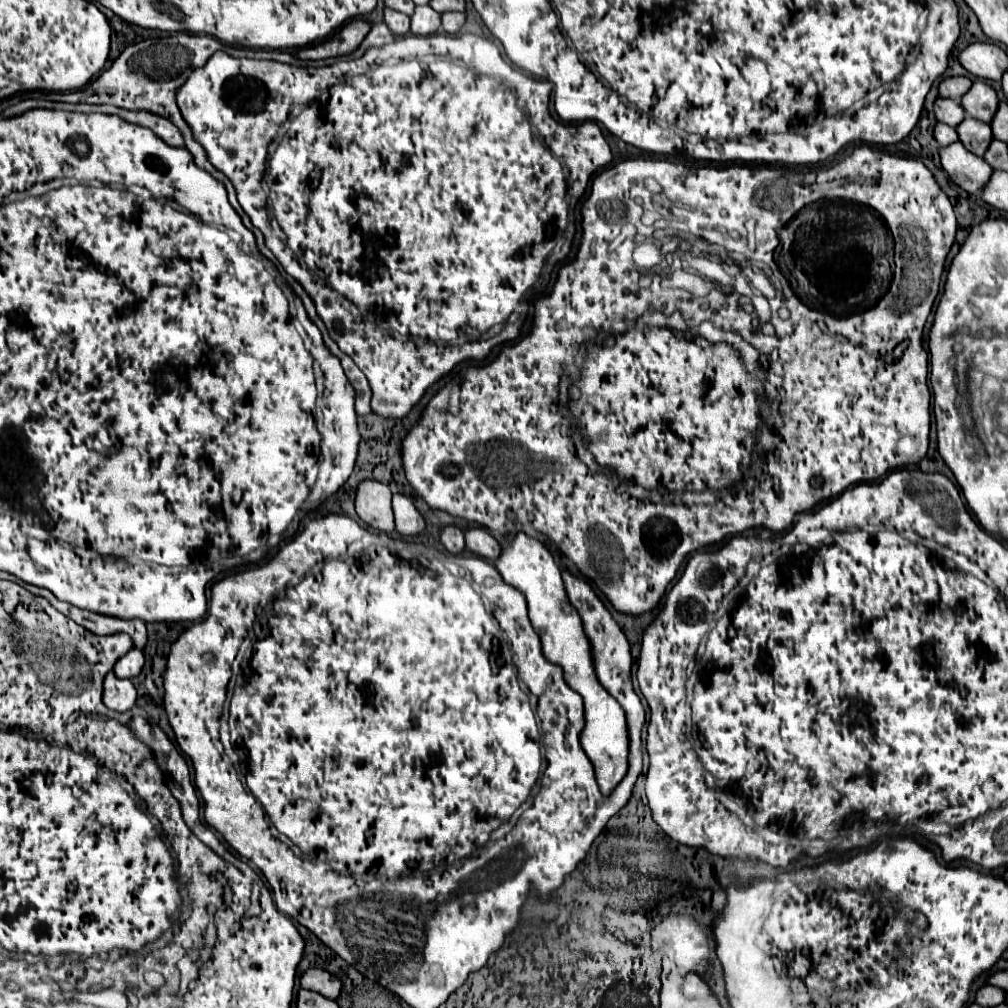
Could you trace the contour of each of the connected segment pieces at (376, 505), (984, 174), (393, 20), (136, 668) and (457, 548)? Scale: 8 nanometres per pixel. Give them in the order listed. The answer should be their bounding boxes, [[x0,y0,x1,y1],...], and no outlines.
[[355,481,393,533],[939,141,993,195],[385,9,409,35],[113,647,145,679],[441,527,465,555]]

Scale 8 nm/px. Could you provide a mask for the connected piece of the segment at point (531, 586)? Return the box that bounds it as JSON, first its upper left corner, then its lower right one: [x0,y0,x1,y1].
[495,533,627,795]

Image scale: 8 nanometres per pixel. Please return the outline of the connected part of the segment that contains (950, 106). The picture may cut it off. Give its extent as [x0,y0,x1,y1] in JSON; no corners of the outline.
[935,97,965,127]

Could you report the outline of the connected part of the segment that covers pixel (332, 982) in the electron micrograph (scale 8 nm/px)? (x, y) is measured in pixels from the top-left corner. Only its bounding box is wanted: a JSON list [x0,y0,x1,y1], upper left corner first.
[301,969,343,999]

